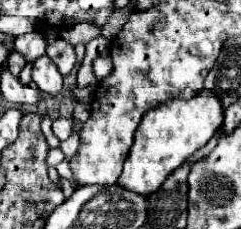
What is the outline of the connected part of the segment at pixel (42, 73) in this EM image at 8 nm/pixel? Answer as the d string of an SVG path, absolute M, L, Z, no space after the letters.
M47 55L39 57L33 63L33 81L45 93L59 93L63 87L63 77L57 65L53 65L53 61Z

